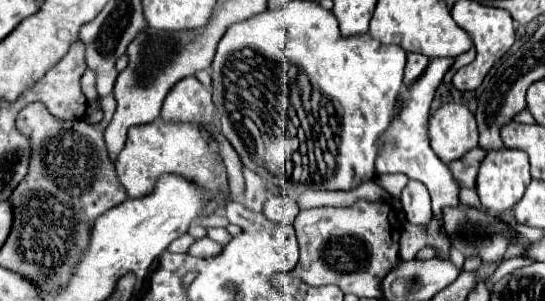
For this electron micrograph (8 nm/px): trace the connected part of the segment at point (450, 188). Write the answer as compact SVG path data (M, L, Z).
M432 59L428 71L412 87L402 87L402 91L400 91L400 97L402 97L400 115L394 119L392 127L384 135L386 143L382 145L380 155L376 159L376 171L378 173L402 173L408 179L416 179L416 181L426 185L426 189L430 191L430 197L432 197L432 215L438 221L440 231L442 231L444 209L456 207L460 203L460 199L458 199L460 185L454 179L448 165L440 163L440 159L436 159L436 153L430 147L428 111L430 111L430 103L432 103L436 87L440 85L444 73L452 67L452 63L454 63L452 59Z

